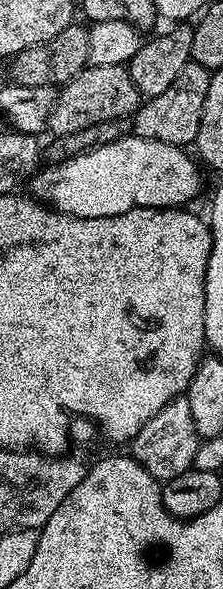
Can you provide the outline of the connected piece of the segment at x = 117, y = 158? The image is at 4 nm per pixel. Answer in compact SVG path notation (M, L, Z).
M126 136L111 144L84 150L79 156L69 158L65 162L49 164L38 169L31 178L31 194L38 202L48 203L57 213L70 214L76 218L119 216L123 212L131 212L136 206L156 210L181 208L189 204L201 190L200 169L202 170L202 167L195 161L194 155L182 147L163 144L159 140Z

